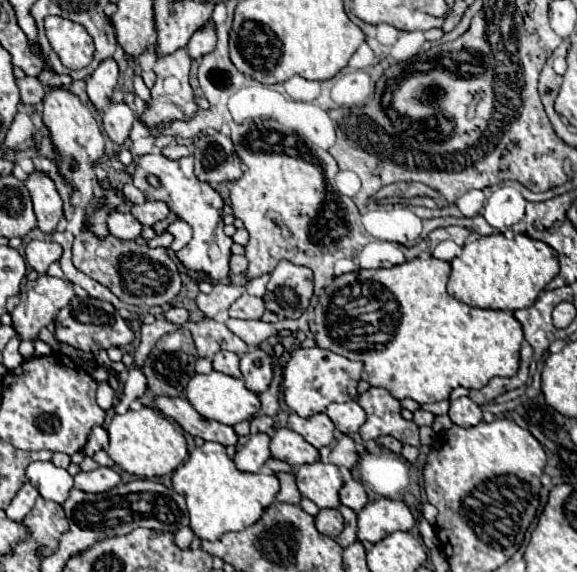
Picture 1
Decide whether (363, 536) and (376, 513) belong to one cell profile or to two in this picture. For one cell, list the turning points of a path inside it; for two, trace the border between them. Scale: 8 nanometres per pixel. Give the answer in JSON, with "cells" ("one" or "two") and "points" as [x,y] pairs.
{"cells":"one","points":[[367,524]]}

